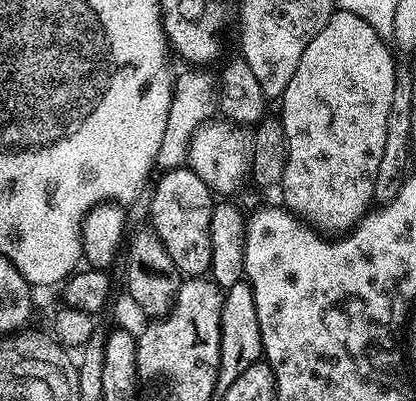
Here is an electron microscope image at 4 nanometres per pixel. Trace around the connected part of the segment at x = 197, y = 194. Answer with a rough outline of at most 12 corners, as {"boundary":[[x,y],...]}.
{"boundary":[[188,167],[150,193],[148,225],[178,268],[210,272],[215,194]]}

